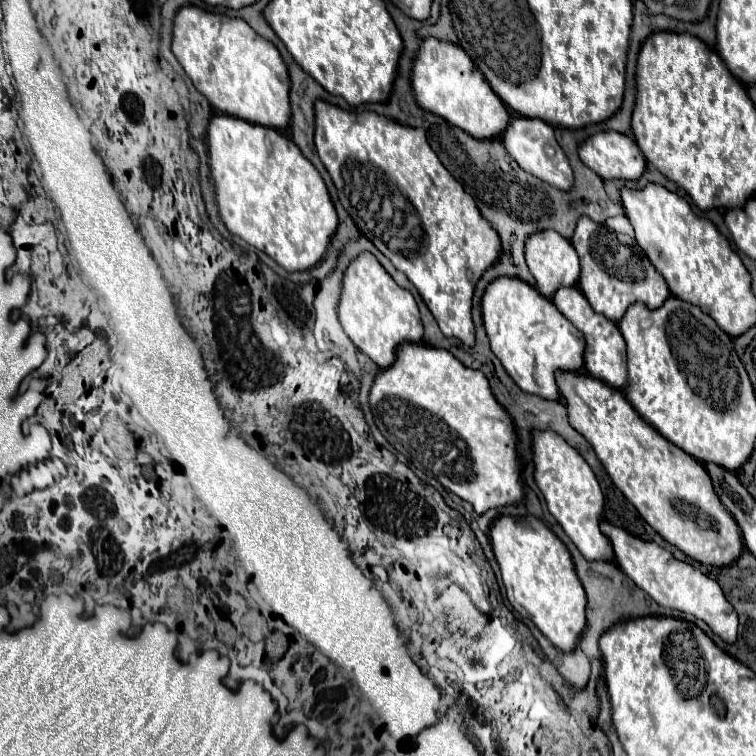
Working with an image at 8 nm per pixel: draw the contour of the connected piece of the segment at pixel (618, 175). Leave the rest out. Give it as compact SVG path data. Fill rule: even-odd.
M602 131L588 137L578 153L580 159L602 179L638 181L646 171L646 159L634 139L618 131Z

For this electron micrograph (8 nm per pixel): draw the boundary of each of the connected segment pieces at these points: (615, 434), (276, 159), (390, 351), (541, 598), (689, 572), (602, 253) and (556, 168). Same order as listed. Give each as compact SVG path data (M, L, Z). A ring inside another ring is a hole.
M562 371L556 381L568 407L570 425L590 441L612 483L654 531L702 565L726 567L740 557L740 529L716 495L712 479L700 461L650 427L618 389L586 373Z
M214 115L208 125L206 143L216 185L216 201L226 227L246 243L270 255L286 271L306 271L318 265L324 259L328 243L338 227L338 215L324 179L298 151L294 141L270 127L252 125L230 115Z
M360 253L346 269L342 281L342 297L338 305L340 323L352 343L366 353L380 369L390 367L402 343L422 341L422 321L418 305L408 289L402 289L386 273L372 253Z
M500 517L490 529L490 543L502 571L510 605L528 617L560 651L572 651L586 627L586 593L566 545L536 517Z
M602 523L602 531L612 541L612 547L616 553L616 563L620 565L620 569L640 589L644 589L658 605L690 613L690 615L702 619L726 643L734 643L736 633L738 633L738 615L736 615L734 607L730 607L730 603L726 603L726 597L722 595L722 589L718 587L718 583L714 579L710 579L708 575L704 575L690 563L674 559L674 555L668 549L660 547L654 541L642 541L610 523Z
M580 217L572 245L580 257L582 267L578 285L596 313L602 313L604 317L618 323L632 303L640 301L650 309L658 309L664 299L670 297L664 277L654 269L650 259L632 237L616 233L602 223L594 223L588 217Z
M516 117L512 119L512 123L508 125L508 129L504 131L502 135L502 143L506 147L506 151L516 159L516 163L532 173L534 177L562 189L562 191L570 191L572 185L574 185L574 175L572 175L572 169L570 169L570 163L568 163L568 157L564 155L562 147L558 145L556 137L554 137L554 129L548 125L548 123L542 123L540 119L526 119L526 117ZM552 147L554 153L550 155L546 149Z

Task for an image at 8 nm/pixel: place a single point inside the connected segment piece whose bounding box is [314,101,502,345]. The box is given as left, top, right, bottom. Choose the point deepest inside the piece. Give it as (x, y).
(388, 178)

